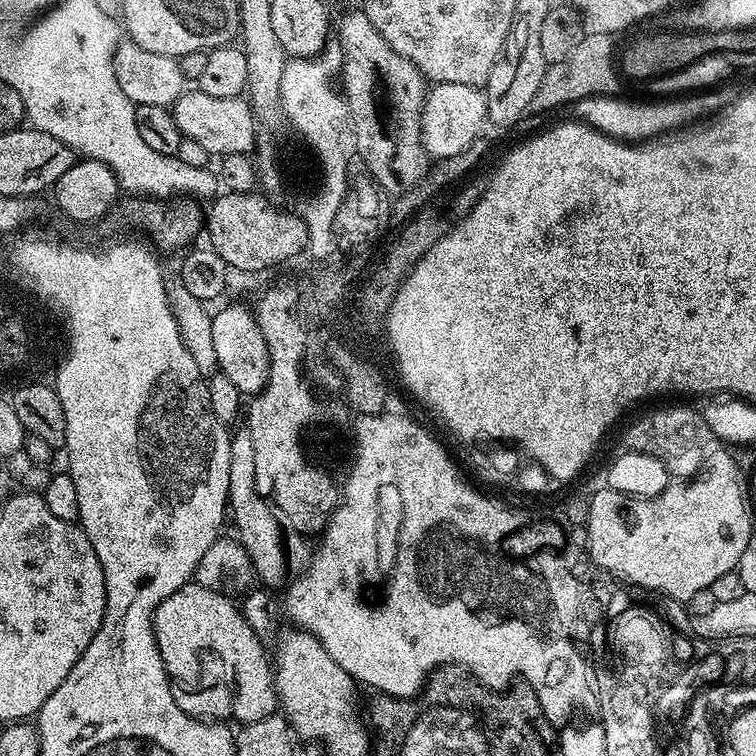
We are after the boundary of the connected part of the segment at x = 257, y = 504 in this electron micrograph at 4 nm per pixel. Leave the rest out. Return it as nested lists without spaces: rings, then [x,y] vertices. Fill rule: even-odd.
[[[246,424],[231,433],[230,490],[228,491],[229,511],[234,516],[234,526],[238,530],[239,547],[248,553],[252,570],[257,581],[266,588],[285,583],[286,554],[284,552],[283,527],[275,509],[264,496],[258,494],[255,479],[255,451],[251,433]],[[284,580],[284,581],[283,581]],[[261,581],[261,582],[260,582]]]

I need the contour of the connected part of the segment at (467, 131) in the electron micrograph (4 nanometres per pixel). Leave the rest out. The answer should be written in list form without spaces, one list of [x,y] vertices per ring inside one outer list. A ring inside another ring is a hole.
[[[432,84],[420,112],[420,144],[437,161],[466,150],[484,132],[488,118],[486,98],[480,88],[465,84]]]

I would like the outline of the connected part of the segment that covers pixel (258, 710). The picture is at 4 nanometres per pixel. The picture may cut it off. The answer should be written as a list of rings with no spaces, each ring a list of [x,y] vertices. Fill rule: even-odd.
[[[189,582],[178,590],[174,590],[174,594],[170,594],[170,598],[166,598],[166,602],[162,602],[152,615],[154,634],[158,642],[159,653],[162,654],[164,668],[168,673],[174,672],[176,676],[192,678],[192,653],[195,650],[210,649],[223,653],[226,664],[230,668],[234,668],[233,680],[230,683],[232,716],[235,719],[240,719],[240,722],[244,724],[249,724],[250,722],[258,722],[258,718],[273,715],[277,711],[279,700],[276,694],[275,673],[269,655],[268,658],[266,656],[264,642],[256,636],[237,603],[235,605],[232,601],[227,600],[227,595],[224,592],[210,590],[207,583],[196,583]]]

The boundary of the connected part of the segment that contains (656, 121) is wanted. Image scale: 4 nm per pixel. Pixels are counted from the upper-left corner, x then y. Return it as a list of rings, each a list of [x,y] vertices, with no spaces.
[[[730,84],[721,85],[717,90],[708,90],[701,94],[691,95],[686,98],[666,100],[663,106],[648,106],[636,104],[628,100],[622,100],[619,96],[592,96],[589,99],[582,99],[571,105],[571,112],[574,112],[575,119],[587,124],[613,139],[624,142],[640,142],[651,139],[664,131],[668,132],[678,127],[687,125],[690,121],[699,119],[706,113],[711,114],[720,108],[736,100],[737,89],[734,90]]]

